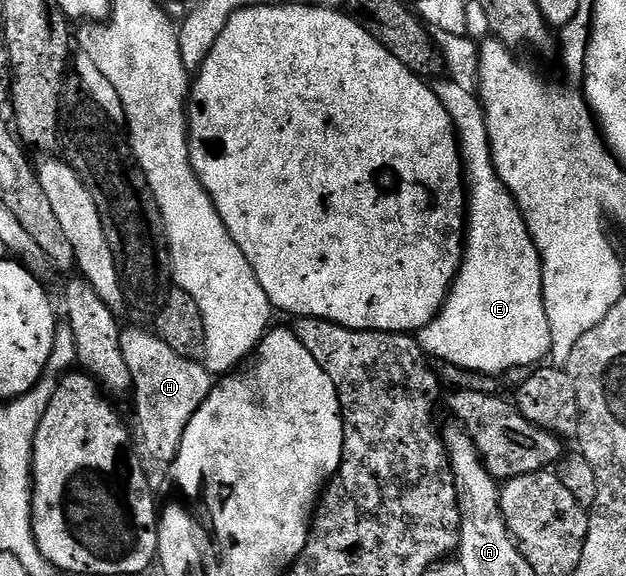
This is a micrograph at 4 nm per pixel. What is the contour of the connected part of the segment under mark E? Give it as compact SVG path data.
M449 77L435 78L432 88L440 105L448 109L448 117L453 121L454 131L458 135L458 149L462 152L464 182L468 192L470 228L464 231L462 266L454 276L450 295L442 306L442 312L427 327L417 332L418 344L431 360L460 365L460 369L501 376L513 366L533 368L549 356L552 345L548 313L542 296L542 258L528 233L528 225L520 213L514 194L496 173L481 98L475 92L456 85L456 81Z

